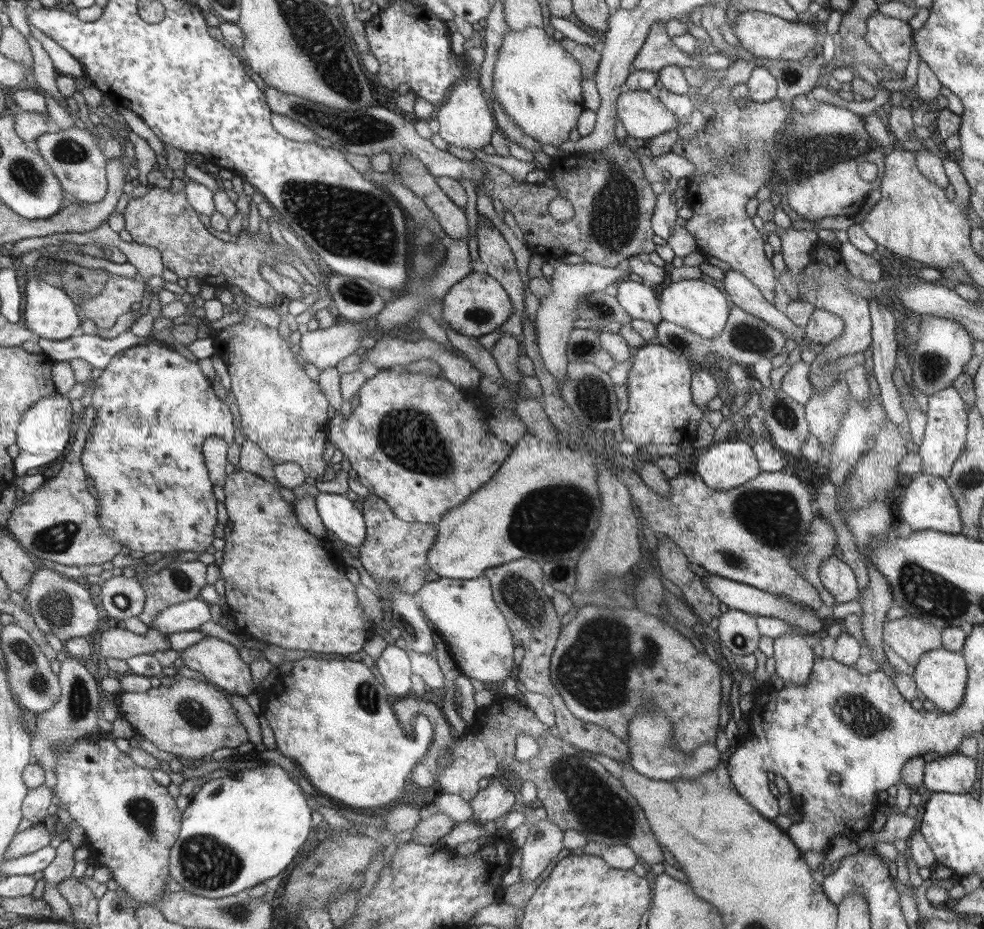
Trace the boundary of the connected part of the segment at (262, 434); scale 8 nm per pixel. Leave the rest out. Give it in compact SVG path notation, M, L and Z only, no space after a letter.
M247 319L218 331L215 337L216 354L227 367L230 389L237 403L244 438L252 440L275 465L295 462L307 476L321 476L325 468L321 452L328 439L328 399L323 392L319 392L318 383L311 382L295 364L287 344L277 336L277 329L271 330L260 321Z

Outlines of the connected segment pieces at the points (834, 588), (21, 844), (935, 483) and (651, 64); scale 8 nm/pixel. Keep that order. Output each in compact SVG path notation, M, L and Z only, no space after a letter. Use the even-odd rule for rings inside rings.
M834 554L823 560L817 574L825 590L833 597L835 605L855 601L857 598L858 589L853 571Z
M43 823L32 825L29 829L16 834L5 856L6 858L19 858L25 855L40 857L42 851L49 848L53 838L55 836L51 837Z
M921 473L912 477L911 482L905 488L900 502L899 514L907 522L912 531L936 530L947 534L959 534L963 531L960 510L953 494L946 482L937 475Z
M653 23L650 26L646 39L640 51L630 64L630 70L648 70L651 73L659 73L664 66L674 64L680 67L693 67L703 74L703 84L712 78L714 72L708 66L699 63L679 50L671 42L670 36L663 29L661 23Z

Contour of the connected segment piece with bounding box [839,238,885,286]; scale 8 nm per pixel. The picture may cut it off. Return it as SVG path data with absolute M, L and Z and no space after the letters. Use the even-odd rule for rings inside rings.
M841 238L839 251L843 258L848 274L862 278L870 286L879 285L885 278L883 269L878 261L871 255L862 253L856 249L849 241Z

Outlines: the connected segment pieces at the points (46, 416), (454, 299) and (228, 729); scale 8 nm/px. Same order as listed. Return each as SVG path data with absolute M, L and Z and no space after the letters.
M63 395L48 396L25 413L24 420L18 429L18 442L20 453L14 459L18 476L28 474L31 467L42 469L43 466L55 462L69 446L73 434L73 410L70 399Z
M471 271L443 295L441 302L441 316L445 322L448 322L449 328L463 336L473 338L495 331L495 328L501 326L515 311L504 287L485 272Z
M178 678L170 686L160 685L145 693L122 693L118 696L120 713L128 720L136 730L137 734L143 735L150 740L159 750L171 752L185 759L201 760L205 756L213 754L219 748L237 748L247 742L245 729L235 718L233 709L229 705L226 692L215 690L214 684L191 678Z

